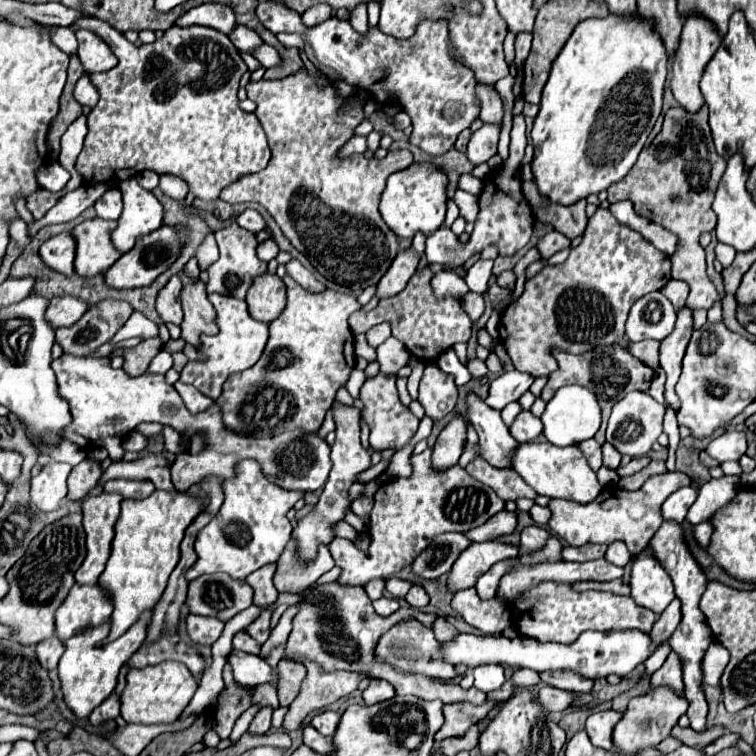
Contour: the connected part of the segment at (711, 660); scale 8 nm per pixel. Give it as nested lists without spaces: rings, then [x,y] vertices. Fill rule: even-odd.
[[[713,641],[706,651],[704,662],[702,662],[704,682],[710,684],[710,686],[718,686],[720,676],[722,676],[722,672],[724,672],[724,668],[726,668],[729,660],[730,654],[728,650],[718,641]]]

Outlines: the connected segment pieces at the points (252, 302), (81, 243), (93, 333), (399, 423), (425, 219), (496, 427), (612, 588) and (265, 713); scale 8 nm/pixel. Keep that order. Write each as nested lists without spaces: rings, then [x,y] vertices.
[[[262,274],[254,278],[246,294],[248,312],[260,322],[272,322],[286,306],[286,286],[276,274]]]
[[[86,220],[78,224],[72,234],[76,238],[76,260],[74,268],[76,274],[90,278],[100,272],[106,272],[122,252],[110,242],[110,234],[116,230],[118,222],[114,220]]]
[[[102,300],[90,306],[84,316],[74,322],[74,326],[58,328],[56,342],[62,346],[64,354],[86,356],[94,352],[104,342],[124,326],[132,314],[132,306],[122,300]]]
[[[378,374],[374,378],[368,378],[360,390],[360,400],[364,404],[362,418],[370,426],[370,446],[374,450],[400,450],[418,430],[420,420],[398,400],[398,390],[396,390],[396,378],[394,376],[384,376]]]
[[[414,162],[388,178],[386,190],[380,198],[380,214],[388,224],[388,228],[398,238],[412,238],[418,230],[422,230],[428,236],[430,232],[438,230],[444,224],[446,200],[448,200],[446,186],[448,176],[442,168],[438,168],[432,162]]]
[[[468,394],[468,418],[478,432],[480,456],[494,468],[510,468],[510,454],[518,448],[518,442],[510,436],[508,426],[502,422],[500,412],[486,406],[476,394]]]
[[[612,580],[612,582],[576,582],[574,590],[606,590],[612,594],[630,594],[630,586],[624,580]]]
[[[266,706],[262,712],[258,712],[258,714],[254,716],[254,720],[252,720],[250,728],[248,728],[248,734],[252,734],[252,736],[262,736],[262,734],[266,734],[266,732],[270,730],[270,720],[272,720],[272,708]]]

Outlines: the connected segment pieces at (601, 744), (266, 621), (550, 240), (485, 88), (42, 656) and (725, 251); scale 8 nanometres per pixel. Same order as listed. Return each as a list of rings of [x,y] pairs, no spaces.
[[[614,710],[596,712],[596,714],[588,716],[588,720],[586,720],[586,732],[588,732],[592,744],[598,746],[598,748],[604,748],[604,750],[614,750],[612,730],[618,724],[620,718],[622,718],[622,714],[614,712]]]
[[[262,612],[254,622],[250,622],[246,628],[244,628],[256,642],[264,644],[270,636],[270,612]]]
[[[548,232],[544,238],[540,238],[538,240],[538,244],[536,244],[536,248],[538,248],[538,252],[540,252],[540,256],[544,258],[544,260],[548,260],[552,254],[556,254],[558,250],[564,250],[564,248],[568,248],[570,246],[570,240],[564,236],[564,234],[560,234],[560,232]]]
[[[476,84],[476,94],[478,94],[480,102],[482,102],[480,120],[482,120],[484,124],[502,126],[504,106],[502,106],[502,100],[500,100],[498,92],[494,90],[494,86],[490,86],[490,84]]]
[[[50,636],[46,638],[46,642],[38,642],[36,644],[36,652],[38,652],[38,660],[44,668],[54,670],[58,666],[60,656],[64,654],[64,642],[58,640],[58,636]]]
[[[716,244],[716,248],[714,248],[714,254],[716,254],[716,260],[724,266],[724,268],[728,268],[730,264],[732,264],[732,260],[734,260],[734,256],[736,256],[736,250],[734,248],[730,248],[728,244]]]

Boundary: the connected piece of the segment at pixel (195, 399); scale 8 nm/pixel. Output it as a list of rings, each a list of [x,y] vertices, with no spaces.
[[[178,380],[178,382],[174,384],[174,388],[178,390],[178,394],[182,396],[186,408],[188,408],[192,414],[198,414],[198,412],[202,412],[202,410],[206,410],[206,408],[210,408],[210,406],[214,404],[214,400],[206,398],[202,392],[198,392],[198,390],[196,390],[194,386],[190,386],[190,384],[182,384],[182,382]]]

